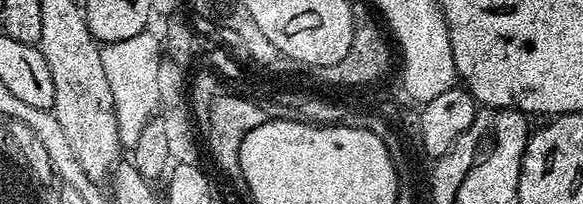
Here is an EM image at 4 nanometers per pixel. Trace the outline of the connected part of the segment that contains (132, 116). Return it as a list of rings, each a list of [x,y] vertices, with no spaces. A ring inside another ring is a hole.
[[[144,30],[133,38],[117,43],[106,43],[101,49],[102,66],[113,94],[115,117],[118,122],[119,145],[131,152],[143,128],[156,115],[160,107],[159,76],[163,73],[163,47],[160,37]]]

